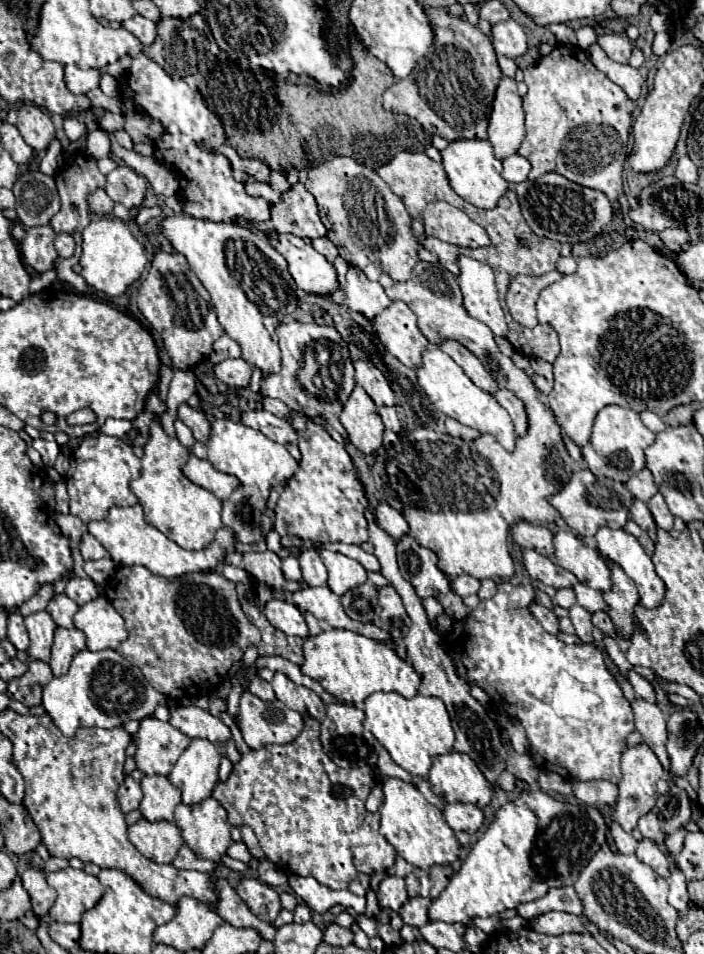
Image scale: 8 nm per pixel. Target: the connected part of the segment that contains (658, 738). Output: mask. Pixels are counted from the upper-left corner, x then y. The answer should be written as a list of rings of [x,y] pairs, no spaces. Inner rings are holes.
[[[635,699],[631,703],[635,713],[635,729],[643,735],[643,741],[655,751],[665,771],[669,771],[669,757],[665,751],[667,743],[667,729],[665,729],[665,715],[655,703],[647,703],[645,699]]]

